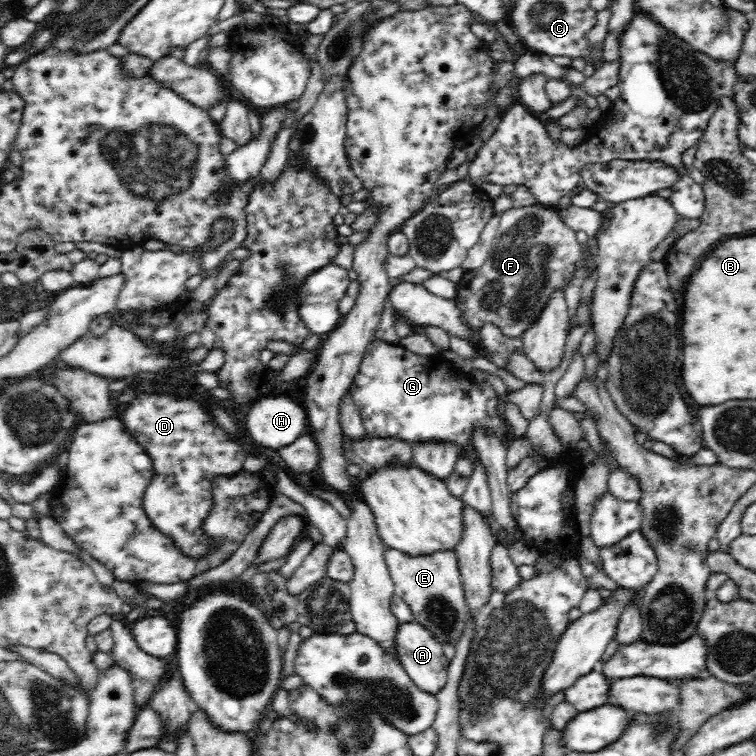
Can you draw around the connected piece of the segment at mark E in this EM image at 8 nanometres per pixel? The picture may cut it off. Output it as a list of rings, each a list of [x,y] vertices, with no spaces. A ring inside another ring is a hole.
[[[383,544],[383,557],[394,583],[395,595],[410,605],[415,620],[431,630],[441,644],[450,642],[455,645],[463,634],[465,618],[469,615],[455,549],[412,555]]]

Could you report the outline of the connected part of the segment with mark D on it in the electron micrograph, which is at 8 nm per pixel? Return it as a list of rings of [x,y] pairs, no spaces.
[[[142,394],[128,406],[128,410],[124,410],[121,417],[124,428],[130,432],[132,439],[136,440],[153,462],[153,477],[143,494],[144,512],[157,529],[172,537],[180,550],[192,557],[202,556],[212,545],[200,531],[203,520],[214,506],[212,482],[216,477],[242,472],[242,464],[246,460],[244,452],[240,450],[240,446],[236,446],[234,442],[226,438],[222,428],[214,426],[216,423],[212,420],[210,412],[199,402],[192,400],[190,396],[174,400],[162,394],[158,396]]]

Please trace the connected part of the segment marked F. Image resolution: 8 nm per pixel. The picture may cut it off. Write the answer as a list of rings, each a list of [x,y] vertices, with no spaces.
[[[540,203],[523,207],[512,207],[503,212],[486,262],[467,271],[465,277],[457,283],[455,301],[465,324],[478,330],[488,323],[494,323],[508,337],[518,337],[538,318],[550,293],[556,287],[566,288],[576,263],[580,260],[585,245],[576,241],[576,231],[562,219],[560,209]]]

